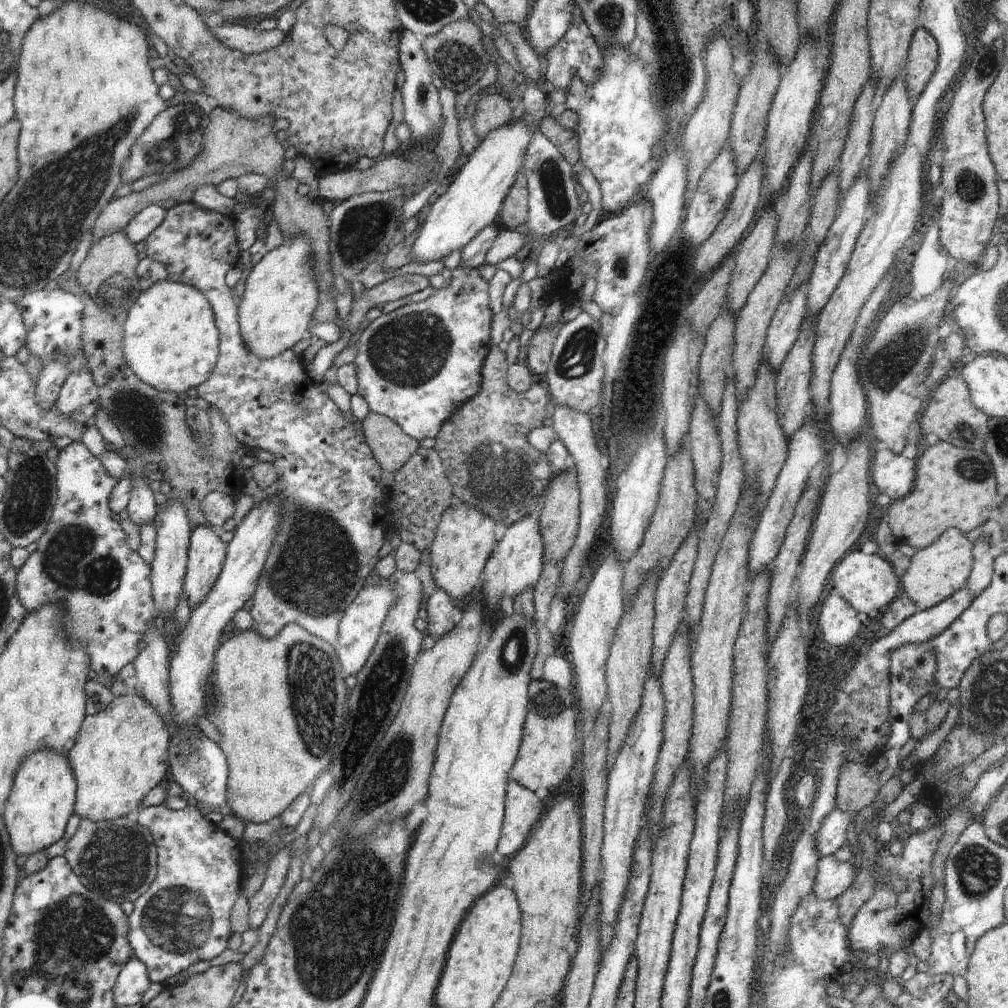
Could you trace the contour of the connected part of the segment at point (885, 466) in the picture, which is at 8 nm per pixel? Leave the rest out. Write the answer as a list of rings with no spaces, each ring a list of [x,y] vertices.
[[[908,444],[900,454],[894,454],[889,448],[874,451],[872,456],[872,480],[880,494],[887,494],[892,501],[908,496],[915,485],[916,446]]]

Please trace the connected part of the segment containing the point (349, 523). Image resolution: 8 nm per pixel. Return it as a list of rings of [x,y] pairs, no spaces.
[[[193,200],[183,203],[170,203],[167,206],[164,220],[154,229],[154,232],[150,233],[150,236],[146,237],[143,255],[160,262],[160,264],[163,264],[166,267],[168,281],[184,283],[185,285],[190,285],[195,289],[198,289],[211,304],[215,325],[217,326],[220,335],[219,355],[216,366],[214,366],[208,380],[205,380],[200,386],[197,386],[198,397],[204,398],[204,400],[210,404],[210,408],[218,409],[222,413],[230,430],[242,445],[248,447],[250,451],[253,449],[268,450],[268,452],[272,452],[272,454],[276,456],[276,461],[272,462],[272,464],[277,470],[277,475],[282,479],[281,482],[283,482],[281,486],[282,490],[280,490],[281,494],[279,495],[279,503],[281,504],[281,523],[278,536],[276,536],[274,544],[270,547],[268,558],[264,563],[262,574],[258,579],[255,593],[252,597],[252,608],[249,611],[253,618],[252,630],[256,631],[259,635],[262,635],[264,639],[273,639],[288,623],[298,623],[302,628],[305,628],[308,632],[315,634],[317,637],[322,637],[325,641],[328,641],[328,644],[331,644],[334,647],[338,642],[339,622],[341,621],[344,611],[352,604],[356,595],[366,586],[366,578],[368,578],[369,574],[380,560],[378,551],[384,544],[384,530],[388,528],[388,524],[390,524],[390,520],[392,520],[392,513],[386,512],[386,494],[389,490],[384,489],[380,484],[382,468],[374,458],[370,447],[366,444],[363,424],[358,420],[355,423],[349,423],[344,419],[338,406],[326,395],[326,393],[321,392],[315,382],[310,380],[310,377],[305,371],[305,361],[301,356],[295,356],[292,349],[290,349],[275,356],[273,359],[262,360],[257,356],[254,356],[254,353],[251,353],[245,347],[238,324],[239,306],[234,303],[232,294],[230,293],[231,288],[229,288],[224,281],[226,274],[228,274],[228,270],[233,266],[236,266],[236,264],[239,264],[238,259],[240,258],[241,250],[239,248],[234,226],[235,220],[233,215],[205,209],[200,205],[197,205]]]

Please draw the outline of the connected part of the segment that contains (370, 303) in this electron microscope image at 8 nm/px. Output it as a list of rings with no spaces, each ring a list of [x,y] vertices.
[[[407,274],[401,277],[388,278],[372,289],[364,289],[362,297],[354,299],[350,313],[350,326],[353,331],[365,320],[366,313],[377,304],[388,304],[404,296],[413,295],[430,287],[429,278],[425,275]]]

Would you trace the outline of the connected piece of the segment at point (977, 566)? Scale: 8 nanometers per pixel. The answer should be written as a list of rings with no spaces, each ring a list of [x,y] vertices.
[[[980,540],[974,543],[973,565],[966,581],[966,587],[973,597],[978,596],[990,586],[994,559],[995,557],[990,553],[988,542]]]

